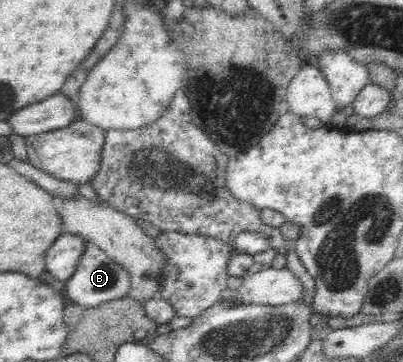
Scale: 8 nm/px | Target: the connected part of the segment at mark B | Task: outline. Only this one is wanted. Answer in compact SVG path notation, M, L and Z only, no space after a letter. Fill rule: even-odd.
M86 241L85 251L81 255L77 269L73 276L64 283L62 294L65 296L66 303L91 309L101 305L104 301L113 301L125 296L131 288L130 275L126 269L94 243Z

